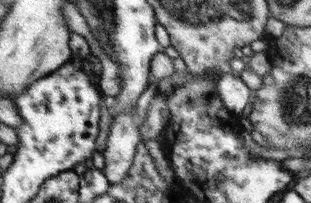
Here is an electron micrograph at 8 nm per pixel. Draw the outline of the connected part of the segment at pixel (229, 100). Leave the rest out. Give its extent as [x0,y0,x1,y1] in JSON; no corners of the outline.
[217,71,251,118]

